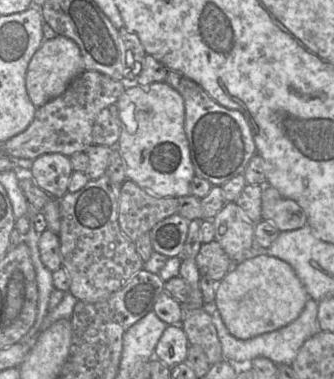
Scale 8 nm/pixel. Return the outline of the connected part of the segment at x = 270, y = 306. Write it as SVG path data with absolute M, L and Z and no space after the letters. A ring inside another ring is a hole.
M260 254L234 264L217 284L214 305L227 330L237 339L247 340L276 331L296 320L309 295L292 267L285 261Z

